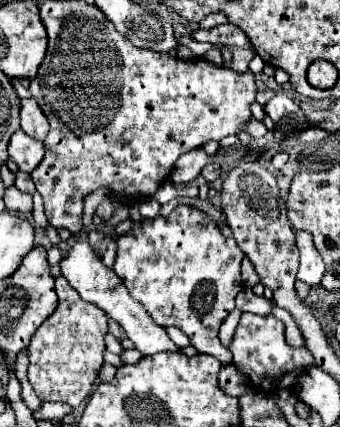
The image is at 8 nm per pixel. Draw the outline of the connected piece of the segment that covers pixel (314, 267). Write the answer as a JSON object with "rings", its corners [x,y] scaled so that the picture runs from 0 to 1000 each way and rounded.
{"rings":[[[876,543],[871,571],[876,571],[876,585],[882,585],[882,628],[876,628],[876,642],[871,642],[876,656],[888,656],[912,670],[941,670],[947,646],[953,646],[953,614],[924,581],[918,553],[906,543]]]}

